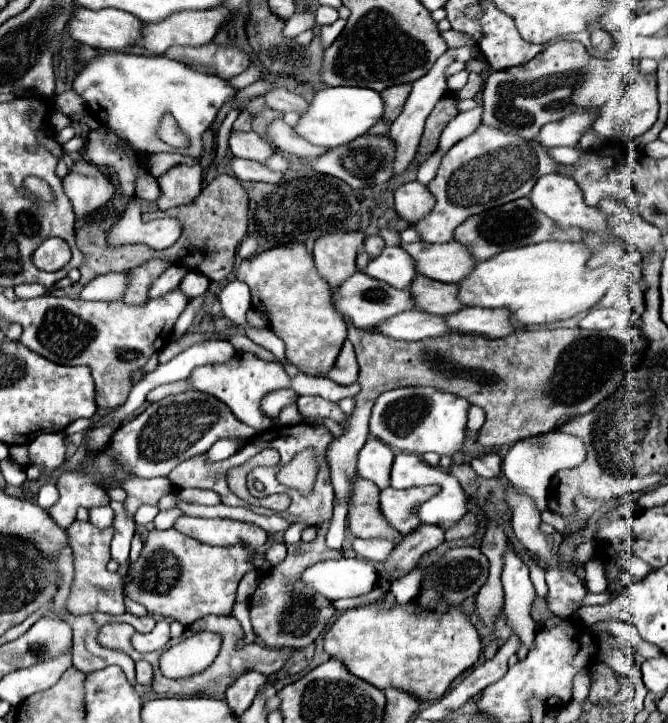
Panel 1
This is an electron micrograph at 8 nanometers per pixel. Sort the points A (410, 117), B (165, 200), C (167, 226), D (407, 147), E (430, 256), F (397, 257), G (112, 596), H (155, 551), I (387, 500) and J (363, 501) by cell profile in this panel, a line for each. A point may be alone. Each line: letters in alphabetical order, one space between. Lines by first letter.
A D
B
C
E
F
G
H
I
J

